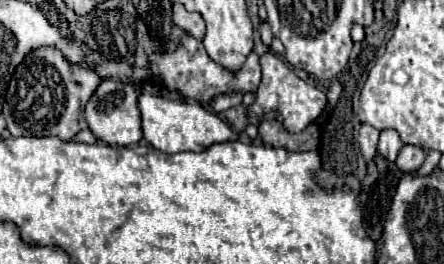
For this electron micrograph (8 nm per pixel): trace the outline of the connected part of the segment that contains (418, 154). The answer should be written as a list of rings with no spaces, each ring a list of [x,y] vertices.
[[[404,145],[400,149],[400,155],[396,159],[396,165],[398,169],[402,171],[414,171],[414,169],[420,169],[420,165],[424,163],[424,149],[422,147],[412,147],[412,145]]]

